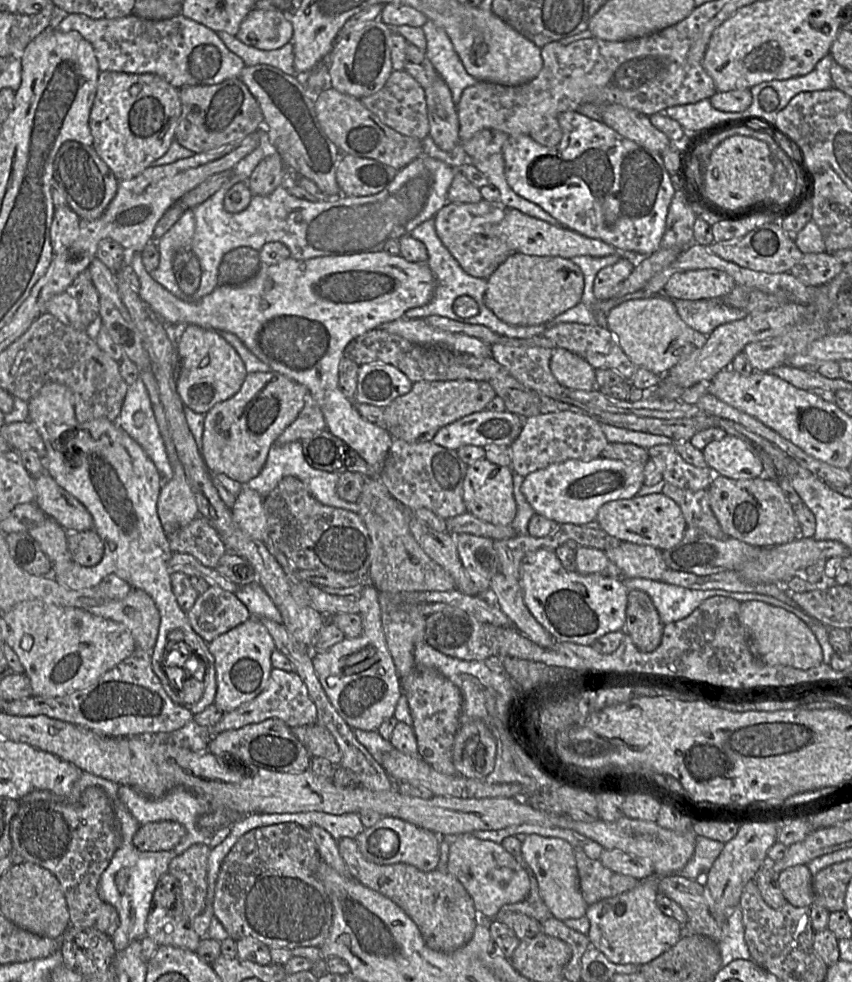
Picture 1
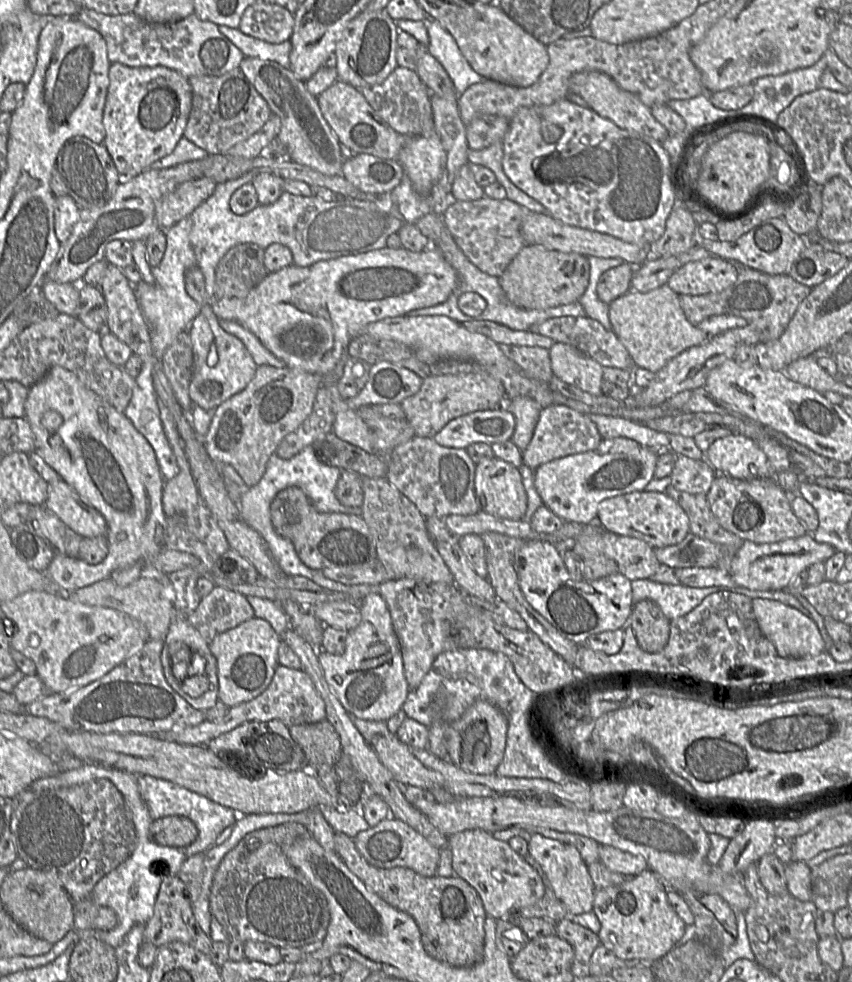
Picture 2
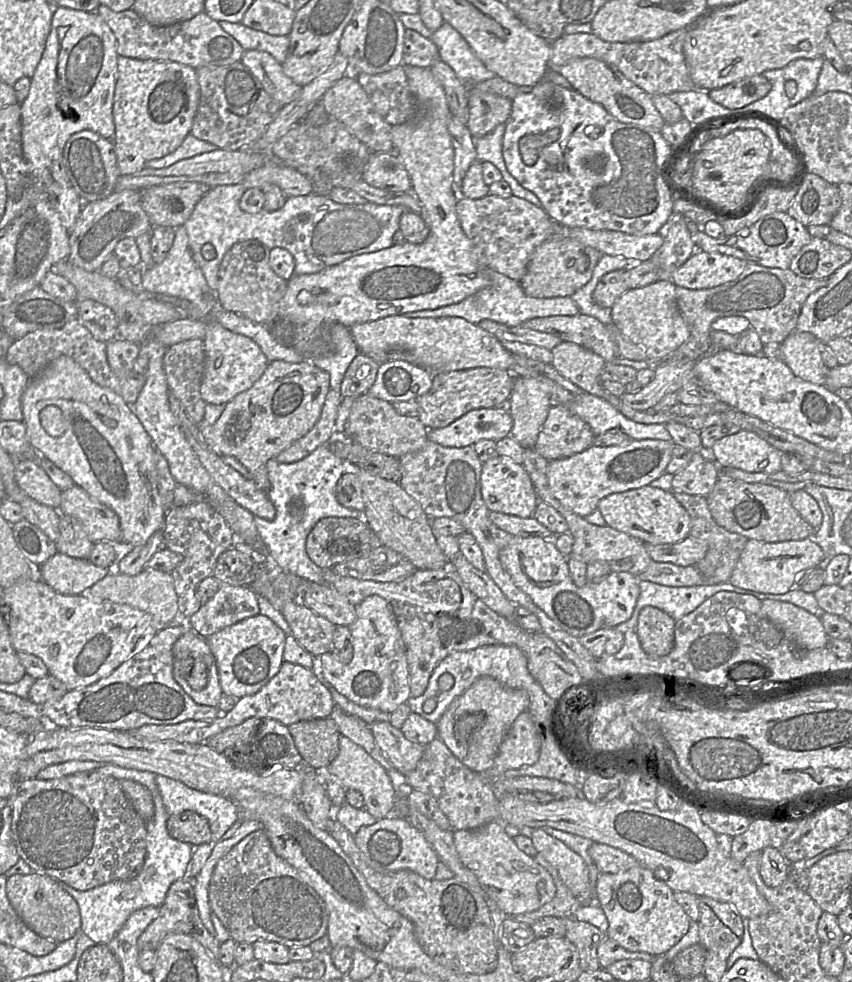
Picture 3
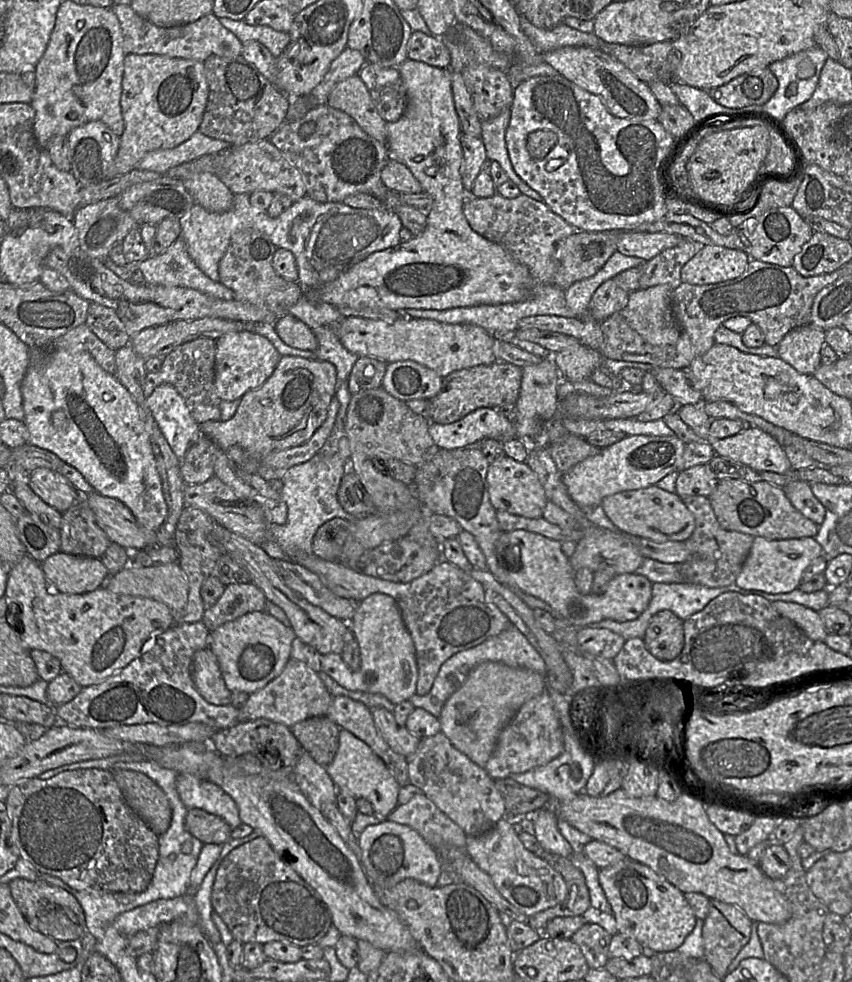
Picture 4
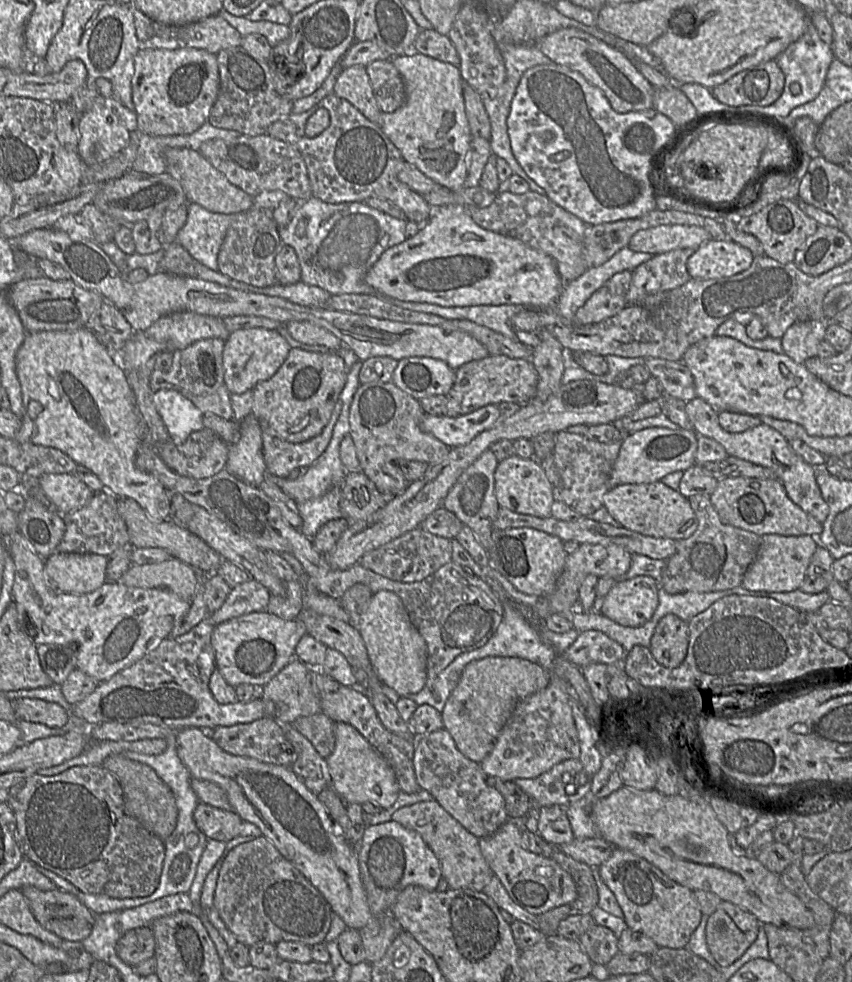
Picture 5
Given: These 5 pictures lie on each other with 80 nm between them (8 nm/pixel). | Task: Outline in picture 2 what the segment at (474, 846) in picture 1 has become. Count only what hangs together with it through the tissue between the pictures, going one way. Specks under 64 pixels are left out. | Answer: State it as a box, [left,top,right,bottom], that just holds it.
[448,829,545,918]

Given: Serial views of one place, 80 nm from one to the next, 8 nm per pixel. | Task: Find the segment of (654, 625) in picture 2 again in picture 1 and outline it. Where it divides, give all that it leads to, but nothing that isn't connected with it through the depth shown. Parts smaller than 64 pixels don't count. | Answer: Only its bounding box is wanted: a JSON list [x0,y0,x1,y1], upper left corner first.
[623,590,663,653]

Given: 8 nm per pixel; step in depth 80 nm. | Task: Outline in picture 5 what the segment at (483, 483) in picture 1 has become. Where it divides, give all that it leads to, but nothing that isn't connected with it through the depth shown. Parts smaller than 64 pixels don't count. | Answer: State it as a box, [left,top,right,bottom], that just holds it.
[494,455,555,518]

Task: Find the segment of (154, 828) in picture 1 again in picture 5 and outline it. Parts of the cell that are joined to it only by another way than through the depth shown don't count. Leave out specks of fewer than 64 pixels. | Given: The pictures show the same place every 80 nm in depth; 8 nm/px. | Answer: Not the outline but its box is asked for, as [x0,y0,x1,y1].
[193,803,243,842]

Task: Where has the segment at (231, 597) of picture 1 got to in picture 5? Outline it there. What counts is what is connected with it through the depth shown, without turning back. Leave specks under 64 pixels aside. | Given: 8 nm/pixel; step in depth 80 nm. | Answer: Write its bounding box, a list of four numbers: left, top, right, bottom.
[209,579,271,625]

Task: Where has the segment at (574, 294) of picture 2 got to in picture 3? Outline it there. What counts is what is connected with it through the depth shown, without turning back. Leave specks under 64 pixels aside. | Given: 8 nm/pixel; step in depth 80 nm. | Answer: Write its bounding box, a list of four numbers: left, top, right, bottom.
[519,237,603,298]

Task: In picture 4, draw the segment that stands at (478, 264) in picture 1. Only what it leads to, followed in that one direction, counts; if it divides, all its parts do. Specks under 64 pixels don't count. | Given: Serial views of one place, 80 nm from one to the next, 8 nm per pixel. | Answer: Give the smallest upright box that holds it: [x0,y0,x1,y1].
[463,193,577,284]

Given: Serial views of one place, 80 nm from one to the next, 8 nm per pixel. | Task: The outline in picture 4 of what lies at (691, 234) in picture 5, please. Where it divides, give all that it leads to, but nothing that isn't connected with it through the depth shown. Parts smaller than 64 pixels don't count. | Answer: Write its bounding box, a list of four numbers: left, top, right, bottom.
[616,232,683,261]

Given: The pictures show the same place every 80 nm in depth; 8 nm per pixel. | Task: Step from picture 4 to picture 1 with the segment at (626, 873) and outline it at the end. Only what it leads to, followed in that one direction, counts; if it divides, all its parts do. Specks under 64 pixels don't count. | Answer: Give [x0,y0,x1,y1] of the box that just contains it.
[585,877,681,964]

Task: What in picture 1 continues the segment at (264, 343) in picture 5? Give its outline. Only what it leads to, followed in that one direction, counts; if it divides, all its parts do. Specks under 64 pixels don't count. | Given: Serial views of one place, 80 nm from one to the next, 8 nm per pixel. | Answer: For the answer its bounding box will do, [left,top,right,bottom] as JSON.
[172,249,248,415]

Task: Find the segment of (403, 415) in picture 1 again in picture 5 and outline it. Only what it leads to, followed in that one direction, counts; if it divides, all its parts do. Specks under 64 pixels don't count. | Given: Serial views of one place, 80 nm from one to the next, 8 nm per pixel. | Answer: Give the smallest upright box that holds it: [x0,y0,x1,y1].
[445,355,538,417]

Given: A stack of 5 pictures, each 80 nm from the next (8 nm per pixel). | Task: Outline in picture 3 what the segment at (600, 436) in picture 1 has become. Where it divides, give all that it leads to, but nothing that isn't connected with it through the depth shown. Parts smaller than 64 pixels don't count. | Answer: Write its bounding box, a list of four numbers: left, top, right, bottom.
[533,405,595,461]

